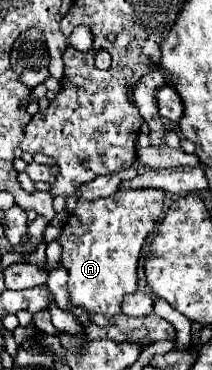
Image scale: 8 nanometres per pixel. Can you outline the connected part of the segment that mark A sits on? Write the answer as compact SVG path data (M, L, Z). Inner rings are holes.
M119 190L113 196L99 200L77 200L77 208L69 214L63 234L59 242L63 246L61 262L69 270L69 302L71 306L85 308L87 314L103 314L117 316L121 314L121 302L125 294L133 294L137 290L137 262L141 256L141 248L153 228L159 222L163 208L163 192L161 190Z

